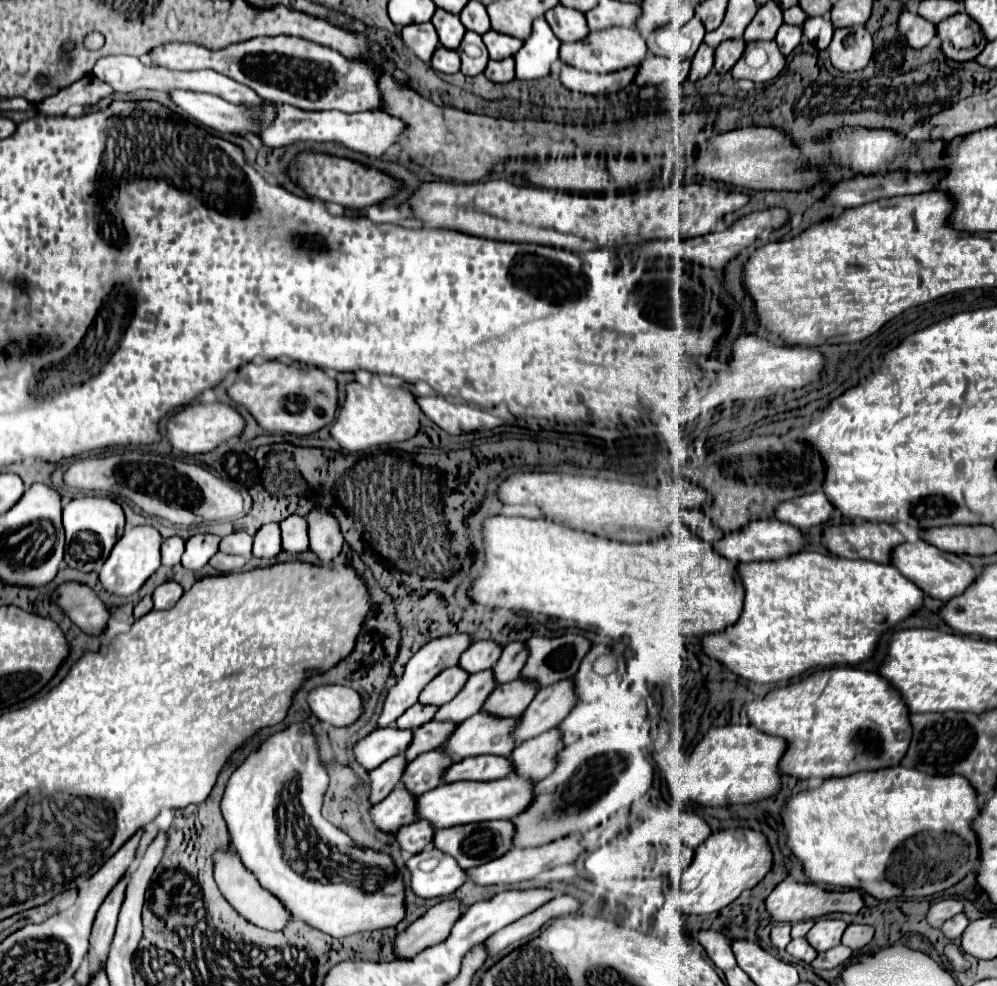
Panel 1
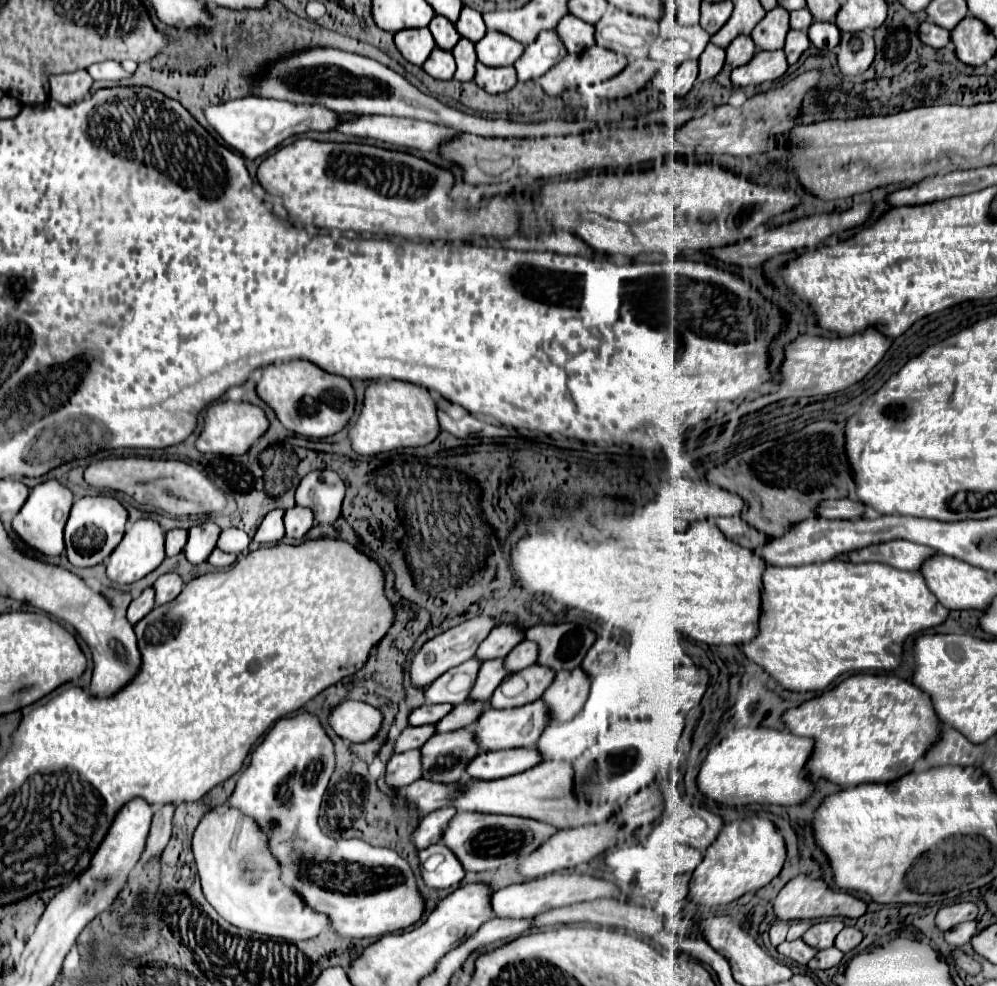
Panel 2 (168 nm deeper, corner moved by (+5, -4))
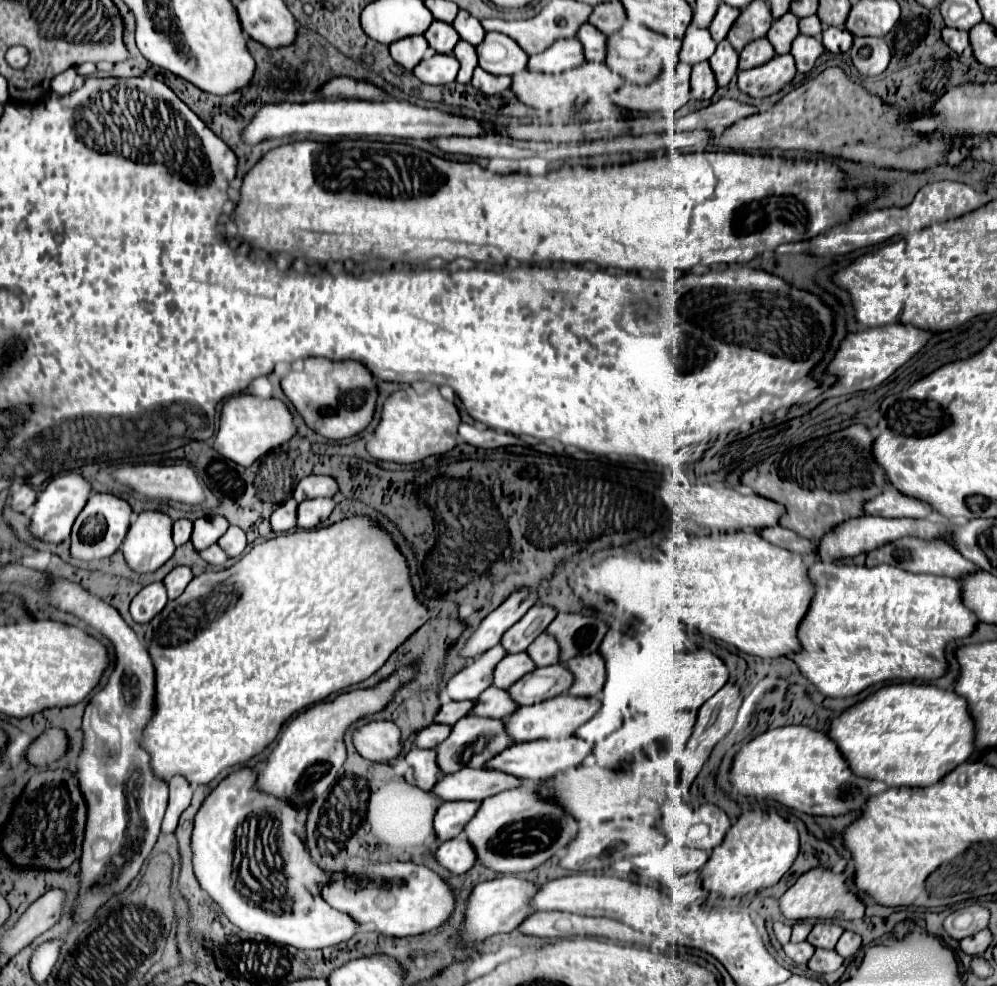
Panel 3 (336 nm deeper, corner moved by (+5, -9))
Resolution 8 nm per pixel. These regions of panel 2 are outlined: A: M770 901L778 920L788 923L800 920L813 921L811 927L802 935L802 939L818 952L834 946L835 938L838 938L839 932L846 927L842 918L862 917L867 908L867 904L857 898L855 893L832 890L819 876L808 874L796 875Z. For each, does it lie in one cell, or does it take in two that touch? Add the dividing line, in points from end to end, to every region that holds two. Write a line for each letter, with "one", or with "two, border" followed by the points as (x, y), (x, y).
A: two, border (841, 919), (839, 917), (826, 917), (813, 921)

